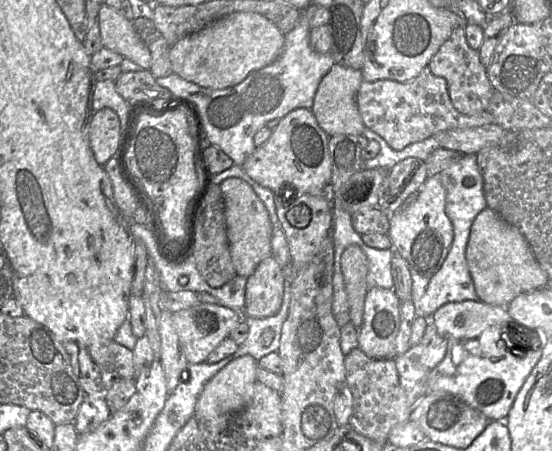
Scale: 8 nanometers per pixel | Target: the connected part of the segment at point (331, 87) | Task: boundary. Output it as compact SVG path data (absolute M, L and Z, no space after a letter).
M336 63L321 79L311 110L319 126L329 137L363 134L365 125L356 101L362 81L361 70Z

